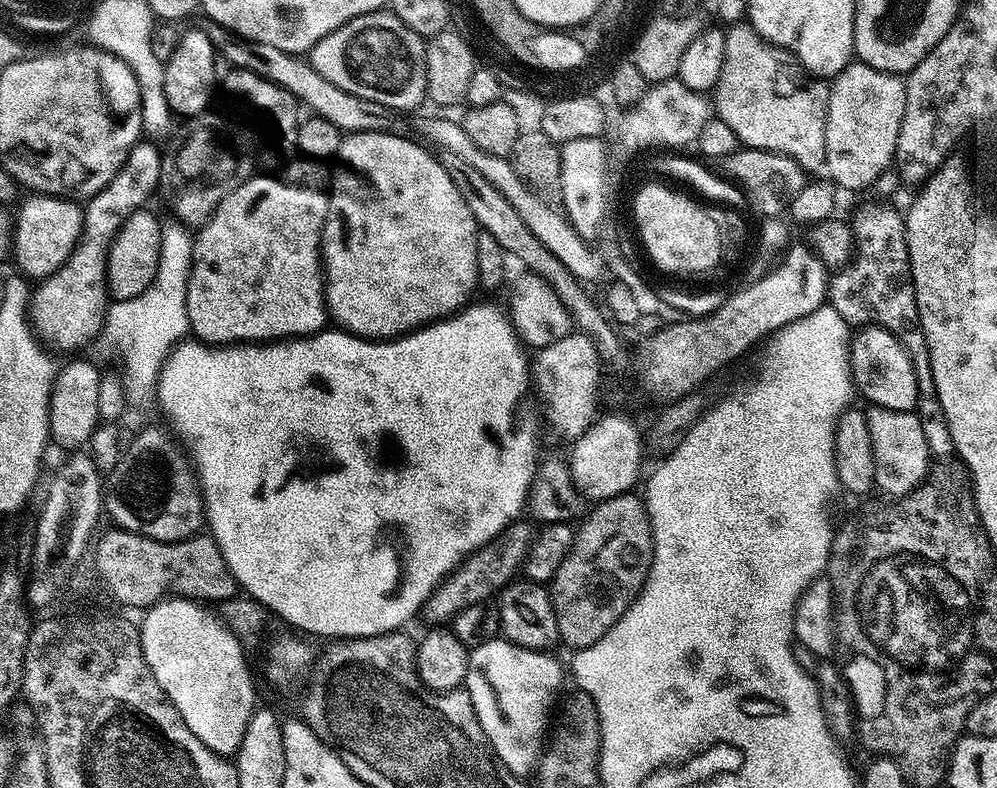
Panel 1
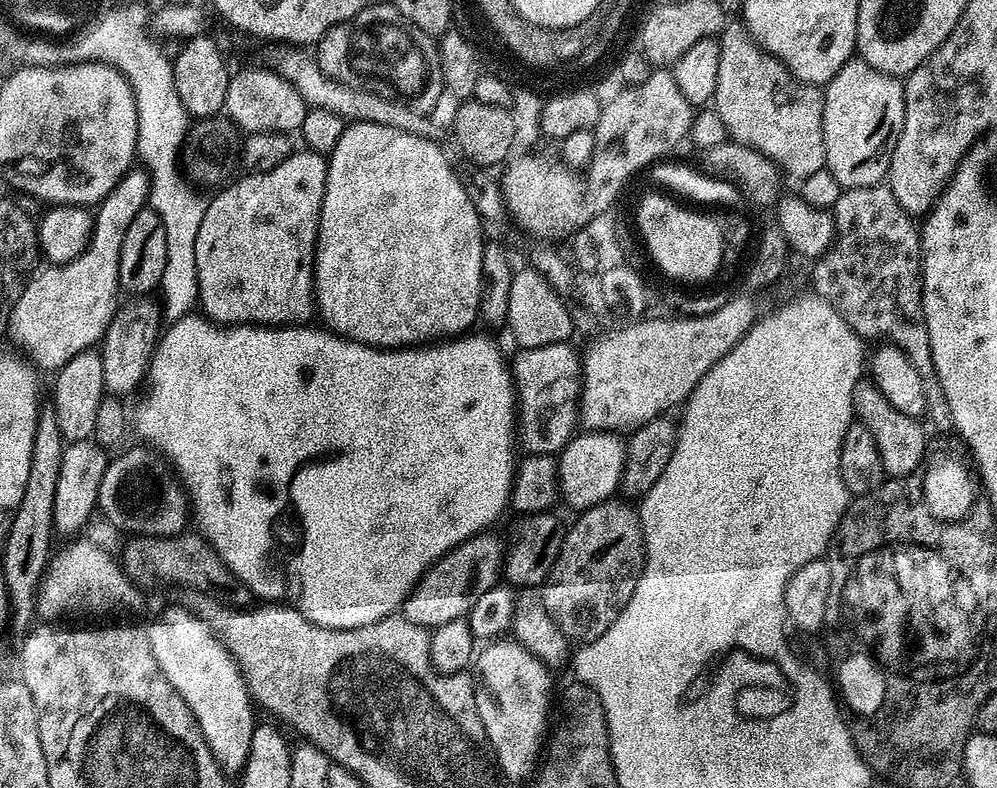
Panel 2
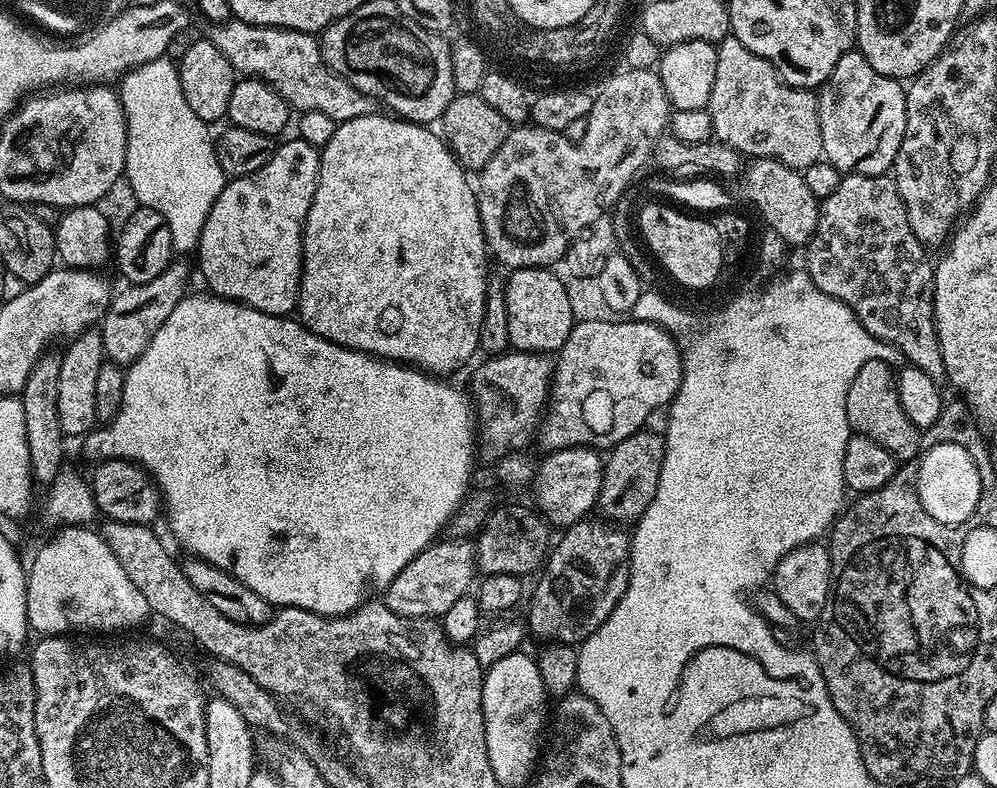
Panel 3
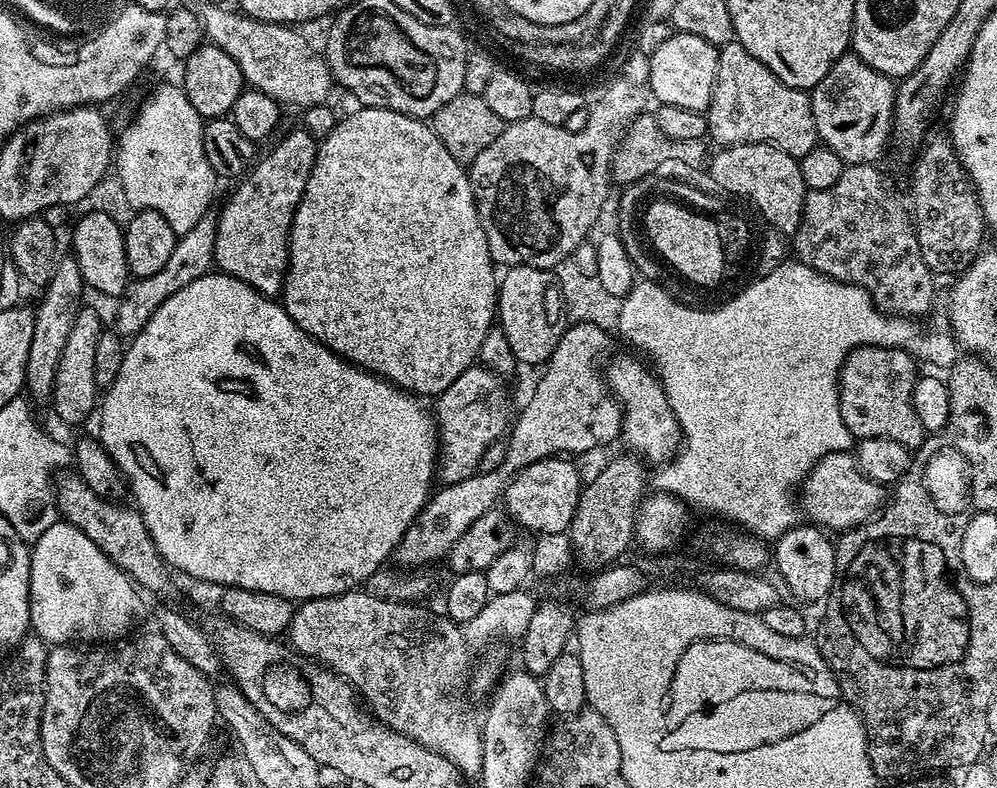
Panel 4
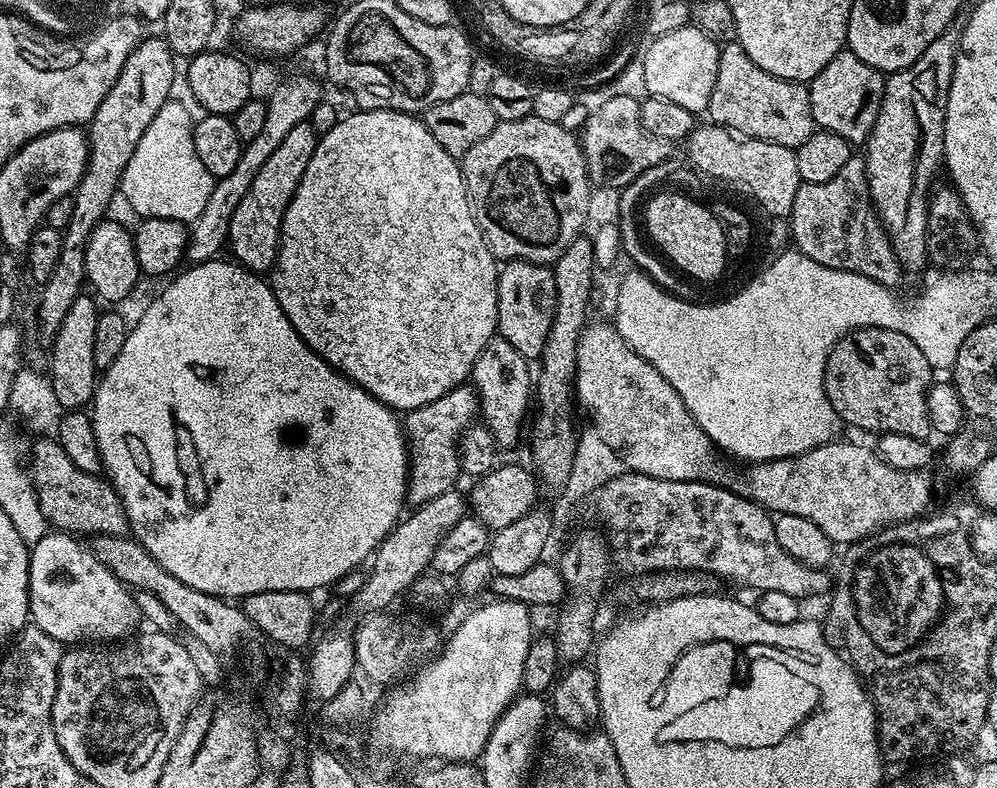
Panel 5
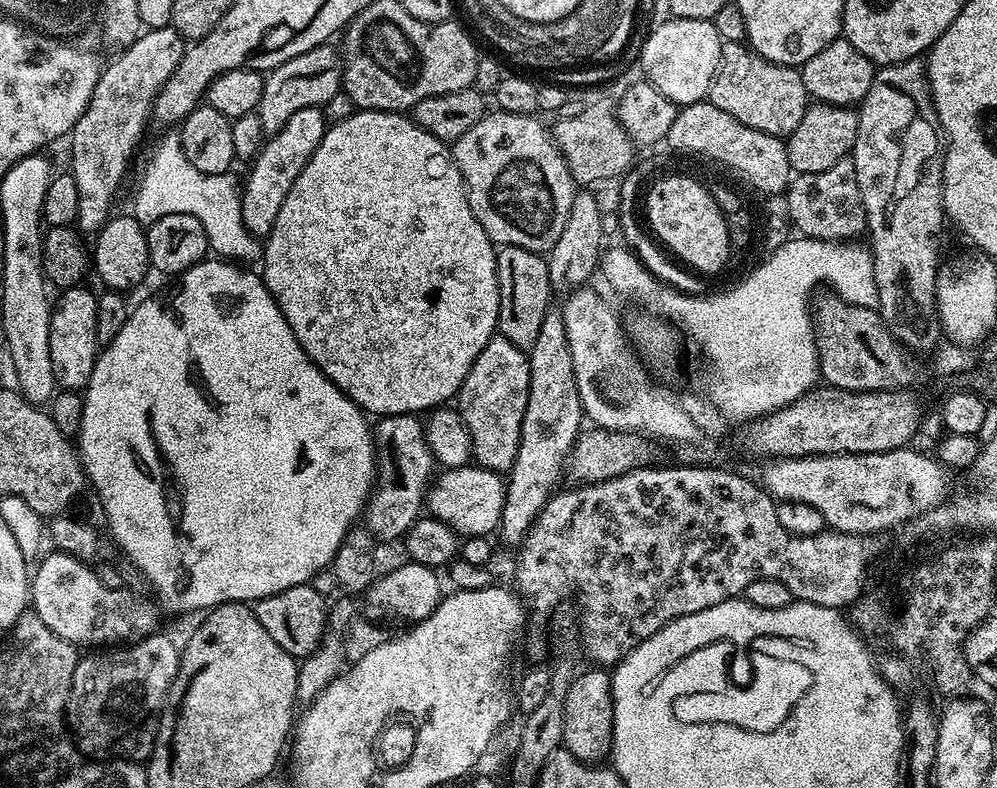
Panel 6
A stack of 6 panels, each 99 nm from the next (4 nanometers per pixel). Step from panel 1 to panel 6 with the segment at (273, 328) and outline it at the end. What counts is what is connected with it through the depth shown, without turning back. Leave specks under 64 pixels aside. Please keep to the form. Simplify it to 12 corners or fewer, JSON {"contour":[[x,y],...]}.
{"contour":[[298,110],[267,137],[242,184],[242,222],[266,238],[326,131]]}

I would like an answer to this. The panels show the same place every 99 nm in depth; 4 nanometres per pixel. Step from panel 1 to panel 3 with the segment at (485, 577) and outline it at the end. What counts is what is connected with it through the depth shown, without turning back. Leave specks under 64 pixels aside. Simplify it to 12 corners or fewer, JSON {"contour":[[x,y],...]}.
{"contour":[[475,543],[429,544],[382,594],[403,617],[440,618],[471,591]]}

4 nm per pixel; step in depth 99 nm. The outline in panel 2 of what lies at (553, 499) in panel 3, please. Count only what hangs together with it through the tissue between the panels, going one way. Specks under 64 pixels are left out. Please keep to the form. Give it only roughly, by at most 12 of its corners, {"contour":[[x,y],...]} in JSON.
{"contour":[[572,436],[556,465],[559,499],[575,510],[617,495],[625,441]]}

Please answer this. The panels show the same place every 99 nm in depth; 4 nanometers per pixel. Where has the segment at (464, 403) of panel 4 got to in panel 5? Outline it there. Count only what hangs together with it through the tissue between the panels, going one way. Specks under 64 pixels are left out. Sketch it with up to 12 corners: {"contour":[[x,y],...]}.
{"contour":[[461,386],[405,412],[407,503],[453,491],[478,397]]}

